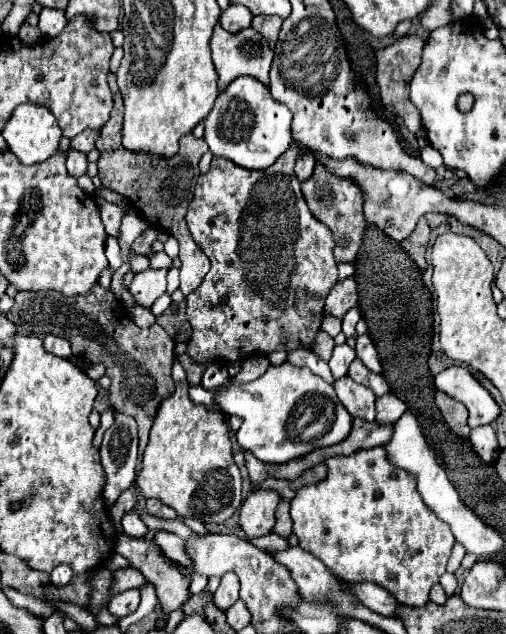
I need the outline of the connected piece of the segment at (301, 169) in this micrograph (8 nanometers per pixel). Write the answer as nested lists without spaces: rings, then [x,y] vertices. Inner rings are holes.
[[[292,140],[292,146],[300,146],[300,156],[296,160],[296,176],[298,180],[306,180],[312,176],[312,170],[314,170],[314,164],[316,164],[316,158],[312,152],[308,152],[308,148],[304,148],[302,144],[296,144],[296,140]]]

